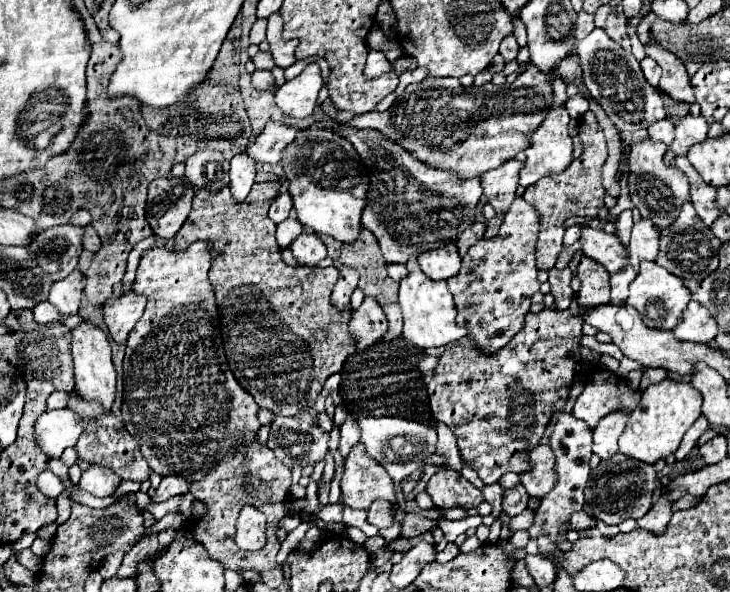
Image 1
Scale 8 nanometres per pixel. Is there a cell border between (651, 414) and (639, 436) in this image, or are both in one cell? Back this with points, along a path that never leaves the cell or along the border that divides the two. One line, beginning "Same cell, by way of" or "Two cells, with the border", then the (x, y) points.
Same cell, by way of (650, 427)

